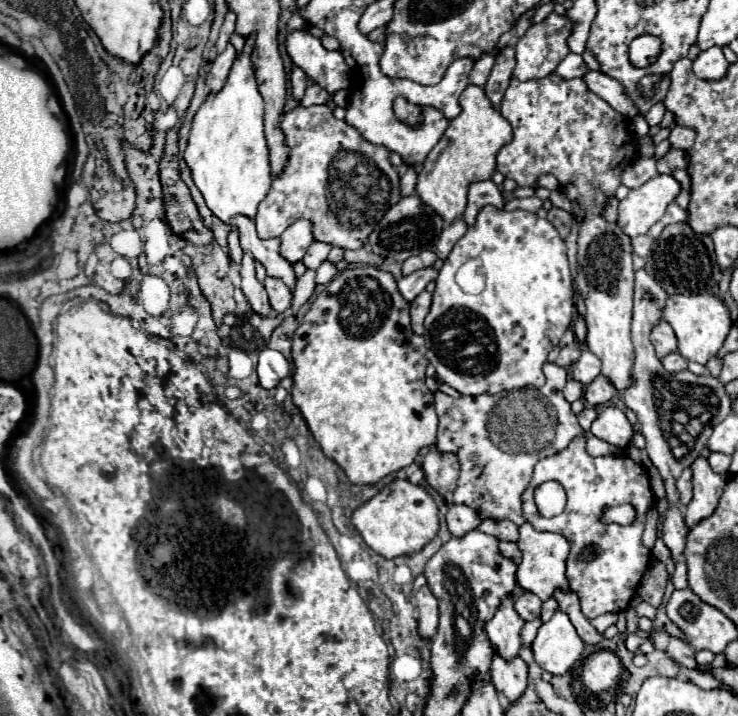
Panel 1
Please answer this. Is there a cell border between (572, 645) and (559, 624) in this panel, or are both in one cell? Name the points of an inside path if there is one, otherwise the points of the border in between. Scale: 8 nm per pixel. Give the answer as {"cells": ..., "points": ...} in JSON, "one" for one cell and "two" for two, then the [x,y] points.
{"cells":"one","points":[[566,633]]}

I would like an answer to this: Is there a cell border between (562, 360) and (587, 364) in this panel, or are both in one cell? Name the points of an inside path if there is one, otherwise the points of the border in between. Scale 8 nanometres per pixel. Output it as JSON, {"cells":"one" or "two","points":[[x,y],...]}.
{"cells":"two","points":[[569,369],[581,357],[583,348]]}

